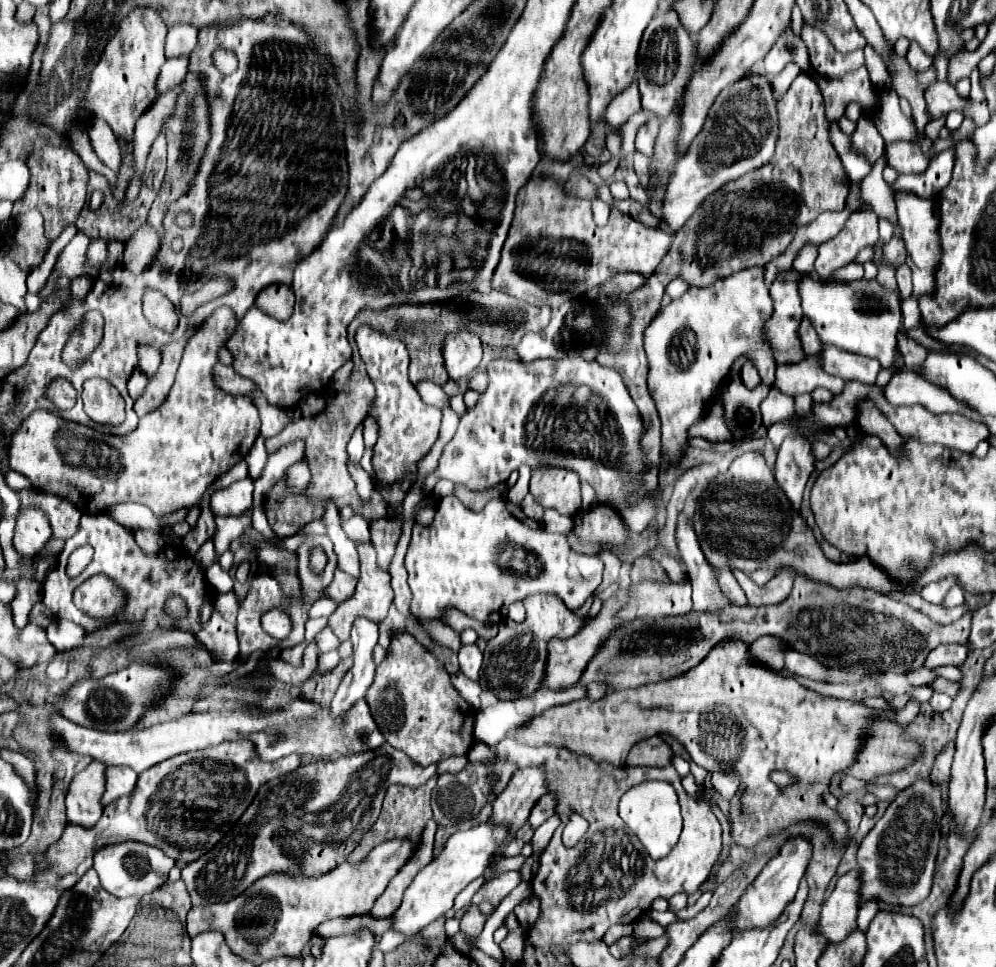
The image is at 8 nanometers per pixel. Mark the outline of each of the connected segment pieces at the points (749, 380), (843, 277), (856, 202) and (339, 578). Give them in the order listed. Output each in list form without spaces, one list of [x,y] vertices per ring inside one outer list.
[[[746,363],[744,367],[742,367],[742,381],[744,381],[744,385],[750,389],[750,387],[756,387],[758,383],[760,383],[760,375],[758,375],[758,369],[754,367],[754,363]]]
[[[851,262],[846,267],[842,267],[833,272],[826,281],[830,282],[853,282],[862,279],[864,275],[863,265]]]
[[[852,183],[850,186],[850,193],[847,197],[847,205],[853,210],[859,210],[860,207],[864,205],[864,201],[860,199],[858,183]]]
[[[336,569],[332,582],[324,589],[320,598],[330,598],[339,604],[354,594],[356,584],[357,578]]]

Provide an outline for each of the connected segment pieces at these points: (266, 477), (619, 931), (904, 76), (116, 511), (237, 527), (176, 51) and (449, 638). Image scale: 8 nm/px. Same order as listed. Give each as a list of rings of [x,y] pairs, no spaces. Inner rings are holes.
[[[292,441],[268,457],[264,475],[258,481],[254,481],[254,507],[262,505],[266,491],[274,485],[274,481],[284,477],[288,467],[294,465],[294,461],[300,461],[300,457],[302,457],[302,441]]]
[[[616,924],[611,926],[605,933],[603,941],[609,947],[621,937],[633,935],[633,926],[631,925],[632,924]]]
[[[894,55],[894,61],[892,61],[892,87],[894,91],[900,95],[900,97],[906,97],[906,95],[922,95],[922,87],[926,87],[928,83],[934,83],[936,79],[936,71],[934,66],[930,67],[930,71],[926,71],[924,75],[922,73],[914,73],[910,69],[910,65],[906,63],[904,57],[898,57]]]
[[[118,503],[118,505],[112,505],[108,511],[106,511],[114,521],[126,525],[126,527],[146,527],[146,529],[154,529],[154,531],[162,531],[162,529],[168,529],[172,527],[174,523],[178,521],[184,521],[188,509],[182,509],[170,517],[166,517],[164,521],[156,519],[150,509],[146,509],[144,505],[136,505],[136,503]]]
[[[252,509],[242,517],[214,517],[214,521],[216,521],[216,531],[212,535],[212,541],[220,557],[230,547],[230,543],[242,533],[242,529],[252,525]]]
[[[186,23],[172,25],[168,29],[166,37],[166,57],[176,57],[176,55],[190,55],[196,47],[196,37],[198,29]]]
[[[420,621],[420,625],[430,631],[432,639],[434,639],[436,643],[440,643],[440,645],[452,649],[454,653],[460,651],[460,645],[462,645],[462,643],[460,643],[460,635],[458,635],[454,629],[450,629],[448,625],[444,625],[444,623],[440,623],[440,621]]]

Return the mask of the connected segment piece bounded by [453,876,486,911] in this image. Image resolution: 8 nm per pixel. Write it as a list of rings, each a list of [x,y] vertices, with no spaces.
[[[485,877],[475,879],[471,882],[456,898],[454,901],[453,909],[459,911],[465,906],[471,903],[473,895],[482,887],[485,883]]]

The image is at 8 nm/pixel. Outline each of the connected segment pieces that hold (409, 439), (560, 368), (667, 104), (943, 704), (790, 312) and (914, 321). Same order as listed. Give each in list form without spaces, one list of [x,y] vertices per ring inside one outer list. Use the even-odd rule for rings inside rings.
[[[362,325],[356,331],[356,343],[366,371],[376,387],[376,409],[372,411],[380,425],[380,437],[374,445],[374,473],[382,485],[394,485],[402,479],[418,479],[418,461],[432,449],[440,435],[442,413],[420,401],[416,387],[408,379],[408,351],[406,345],[388,333]]]
[[[564,357],[564,359],[536,359],[530,363],[522,361],[508,361],[508,359],[494,359],[486,367],[489,383],[484,391],[484,399],[480,397],[480,405],[472,411],[468,411],[458,425],[458,431],[454,439],[444,447],[442,457],[438,461],[438,467],[420,481],[422,493],[432,495],[432,489],[438,479],[448,479],[456,485],[464,485],[474,491],[482,491],[488,487],[494,487],[498,483],[504,483],[512,471],[516,471],[520,465],[528,465],[530,469],[538,467],[562,467],[574,471],[580,481],[588,481],[600,501],[614,501],[620,505],[622,519],[630,525],[632,531],[646,531],[656,515],[656,505],[642,497],[634,507],[626,507],[626,497],[630,495],[630,489],[634,489],[634,481],[644,475],[646,471],[646,459],[642,457],[640,437],[642,437],[642,421],[638,421],[638,413],[634,413],[634,401],[630,401],[630,395],[626,393],[626,385],[622,383],[622,377],[614,373],[614,369],[600,367],[596,361],[586,361],[582,357]],[[562,387],[588,387],[594,395],[600,397],[602,407],[606,407],[602,415],[602,425],[586,425],[588,429],[570,429],[568,427],[568,415],[562,415],[562,399],[558,399]]]
[[[660,9],[656,17],[648,23],[640,49],[638,49],[638,87],[642,97],[642,109],[648,109],[660,117],[670,117],[670,109],[674,109],[674,97],[678,97],[678,89],[686,85],[686,77],[690,75],[690,53],[694,53],[692,37],[678,25],[678,17],[670,13],[670,9]]]
[[[934,693],[932,701],[930,701],[930,705],[934,707],[934,711],[938,711],[938,713],[950,709],[950,703],[952,703],[952,699],[948,695],[944,695],[944,693]]]
[[[790,269],[790,271],[780,271],[774,279],[774,283],[770,285],[770,295],[774,299],[774,311],[770,315],[770,319],[764,325],[764,337],[772,349],[774,361],[776,365],[784,365],[784,363],[798,363],[802,359],[806,359],[808,355],[802,349],[802,341],[798,335],[798,327],[800,327],[800,319],[804,317],[802,307],[800,307],[800,293],[798,293],[798,281],[802,279],[802,273]]]
[[[908,297],[901,306],[902,315],[904,315],[904,327],[906,329],[920,329],[920,309],[912,297]]]

